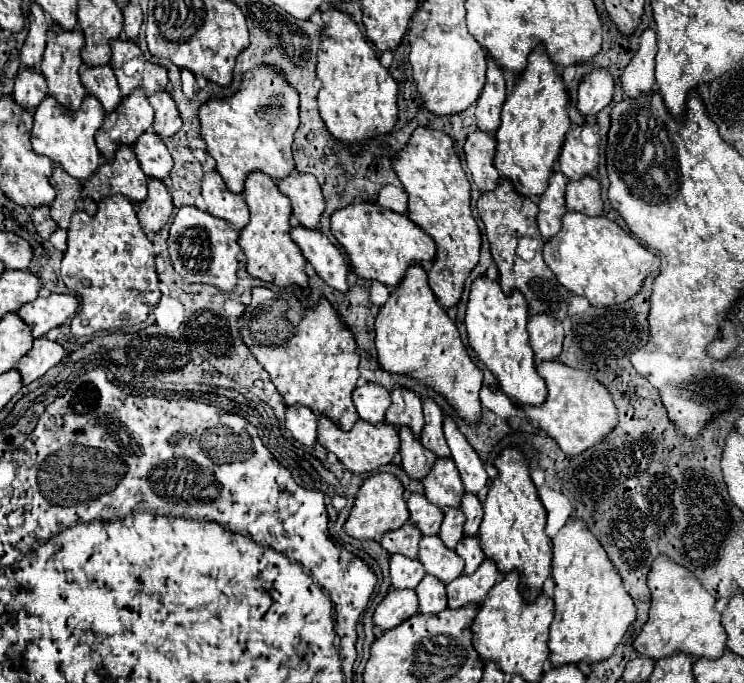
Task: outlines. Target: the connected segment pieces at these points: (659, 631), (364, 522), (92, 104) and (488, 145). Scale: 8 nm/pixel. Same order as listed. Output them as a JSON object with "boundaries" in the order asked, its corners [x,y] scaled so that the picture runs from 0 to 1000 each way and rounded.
{"boundaries":[[[[884,813],[871,839],[871,859],[876,868],[874,903],[852,939],[858,959],[882,968],[906,953],[922,953],[952,965],[962,965],[973,956],[976,924],[968,912],[968,898],[960,889],[962,874],[946,862],[944,851],[927,833],[903,824],[898,813]]],[[[505,693],[487,707],[487,713],[476,731],[470,757],[462,766],[462,777],[478,789],[511,792],[511,786],[519,777],[540,772],[548,763],[548,757],[551,757],[551,751],[548,751],[548,742],[543,734],[543,710],[538,707],[538,701],[524,693]]],[[[62,139],[62,145],[46,163],[43,218],[54,227],[67,230],[73,239],[83,242],[86,250],[94,253],[97,259],[113,265],[137,239],[137,230],[134,230],[132,215],[129,215],[126,198],[134,189],[137,177],[140,177],[140,168],[142,165],[140,165],[140,160],[134,157],[134,151],[126,139],[116,139],[113,151],[105,163],[94,163],[86,154],[81,154],[70,139]]],[[[634,192],[624,209],[624,227],[637,268],[645,280],[661,280],[669,268],[669,250],[664,245],[664,201],[656,192]]]]}

